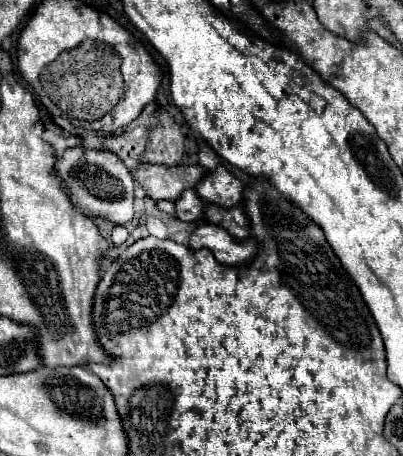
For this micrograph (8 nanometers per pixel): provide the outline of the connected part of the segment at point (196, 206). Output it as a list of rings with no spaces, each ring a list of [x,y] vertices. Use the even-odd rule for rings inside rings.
[[[194,190],[184,192],[184,196],[180,196],[174,204],[176,204],[176,218],[180,218],[184,222],[204,220],[206,202]]]

